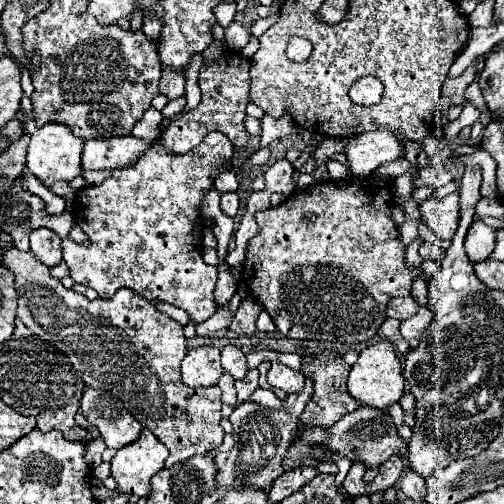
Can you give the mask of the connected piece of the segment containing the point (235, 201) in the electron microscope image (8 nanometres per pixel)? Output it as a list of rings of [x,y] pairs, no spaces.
[[[225,192],[225,194],[221,196],[221,210],[223,210],[227,216],[235,218],[235,214],[237,214],[237,210],[239,210],[239,194],[237,194],[237,192]]]

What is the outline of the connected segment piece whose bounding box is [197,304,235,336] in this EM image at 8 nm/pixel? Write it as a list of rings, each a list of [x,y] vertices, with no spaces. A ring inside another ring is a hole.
[[[225,304],[209,320],[205,320],[203,324],[197,324],[197,336],[209,336],[209,334],[213,334],[217,330],[227,328],[233,318],[235,318],[235,312],[231,312],[229,304]]]

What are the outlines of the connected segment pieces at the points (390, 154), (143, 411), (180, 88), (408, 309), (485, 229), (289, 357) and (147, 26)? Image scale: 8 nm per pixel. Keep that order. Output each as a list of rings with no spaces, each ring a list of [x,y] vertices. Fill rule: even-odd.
[[[375,130],[347,138],[345,156],[349,160],[351,174],[365,178],[381,164],[405,156],[405,148],[389,130]]]
[[[13,248],[3,254],[3,266],[15,274],[15,290],[19,296],[17,318],[35,336],[63,350],[87,386],[105,388],[107,392],[117,394],[119,400],[129,404],[129,412],[141,422],[141,426],[149,428],[167,446],[169,458],[165,460],[165,468],[171,468],[173,464],[183,462],[191,456],[205,454],[223,442],[225,432],[219,424],[223,404],[221,390],[217,386],[189,388],[181,382],[179,364],[189,350],[189,338],[183,334],[183,326],[177,320],[167,314],[161,314],[147,298],[139,296],[137,292],[131,292],[131,288],[119,288],[119,292],[111,300],[89,300],[87,296],[65,288],[57,278],[49,274],[49,268],[41,264],[31,252],[19,252],[17,248]]]
[[[165,68],[165,70],[163,70],[163,76],[161,76],[161,82],[159,82],[159,90],[161,90],[161,94],[165,94],[167,98],[183,96],[183,94],[185,94],[185,78],[183,78],[181,74],[177,74],[175,70]]]
[[[409,294],[409,296],[405,296],[405,298],[391,298],[389,304],[387,304],[387,316],[389,316],[389,318],[397,318],[397,320],[409,318],[409,316],[413,316],[417,310],[419,310],[419,304],[417,304],[417,300],[413,298],[413,294]]]
[[[473,220],[465,236],[465,250],[469,260],[487,260],[495,250],[495,230],[481,220]]]
[[[279,353],[279,361],[294,370],[300,370],[307,362],[304,357],[295,353]]]
[[[147,16],[147,18],[143,19],[143,34],[153,42],[153,44],[157,44],[157,40],[159,40],[159,32],[161,32],[161,24],[157,22],[157,18],[153,18],[153,16]]]

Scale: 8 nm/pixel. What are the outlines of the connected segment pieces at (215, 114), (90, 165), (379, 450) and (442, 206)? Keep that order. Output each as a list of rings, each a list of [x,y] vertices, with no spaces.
[[[227,50],[223,56],[219,56],[211,66],[203,66],[199,74],[199,88],[201,88],[201,104],[183,114],[179,120],[171,122],[169,128],[161,132],[161,140],[167,146],[169,152],[173,154],[185,154],[201,140],[205,138],[207,132],[219,130],[223,132],[237,150],[243,150],[249,142],[249,134],[243,126],[245,120],[245,106],[249,102],[249,60],[243,58],[239,52]]]
[[[135,136],[111,138],[111,140],[87,140],[83,148],[83,168],[85,170],[113,170],[133,164],[147,144]]]
[[[359,406],[355,412],[343,416],[335,426],[331,426],[329,430],[325,428],[305,428],[303,434],[299,436],[299,440],[287,450],[285,458],[283,458],[283,468],[285,470],[293,470],[299,464],[299,460],[303,456],[313,456],[317,460],[325,460],[325,456],[319,456],[319,454],[313,454],[309,450],[309,444],[315,442],[315,444],[321,444],[329,450],[335,450],[351,460],[361,460],[365,464],[365,468],[379,467],[383,462],[387,461],[387,458],[391,458],[393,454],[407,454],[407,444],[401,440],[401,436],[397,434],[397,428],[389,416],[387,410],[377,410],[377,408],[369,408],[369,406]]]
[[[447,194],[443,198],[427,198],[419,204],[421,220],[437,234],[437,238],[451,240],[459,222],[459,194]]]

